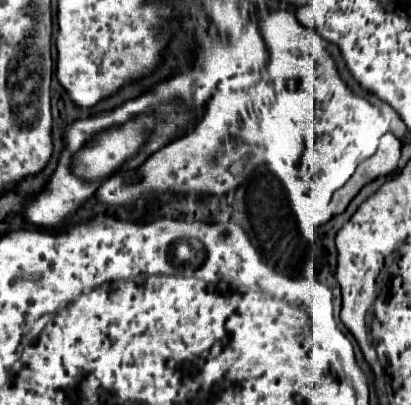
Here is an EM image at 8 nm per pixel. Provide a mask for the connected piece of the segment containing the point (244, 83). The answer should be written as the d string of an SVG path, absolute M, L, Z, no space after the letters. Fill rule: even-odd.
M251 74L249 78L239 78L239 76L235 76L235 78L227 80L227 88L231 88L231 90L237 90L237 88L249 88L249 86L253 86L259 78L261 78L259 74Z

